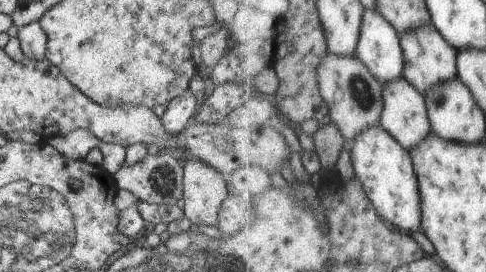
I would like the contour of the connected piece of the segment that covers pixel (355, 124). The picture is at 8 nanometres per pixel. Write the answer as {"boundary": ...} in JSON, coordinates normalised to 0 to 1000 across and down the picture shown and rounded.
{"boundary":[[[673,195],[673,210],[665,210],[654,250],[654,301],[658,342],[679,401],[675,441],[698,467],[716,533],[751,474],[782,460],[788,415],[788,309],[772,290],[763,254],[739,217],[737,202],[714,210]]]}

